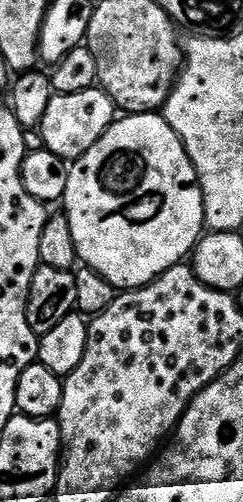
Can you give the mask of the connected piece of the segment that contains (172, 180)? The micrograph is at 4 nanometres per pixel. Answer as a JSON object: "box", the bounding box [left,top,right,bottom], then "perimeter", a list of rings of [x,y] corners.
{"box":[61,111,205,290],"perimeter":[[[158,111],[137,112],[116,119],[97,146],[70,165],[68,186],[61,199],[62,211],[73,230],[79,260],[116,290],[143,288],[194,253],[205,232],[203,191],[199,175],[173,126]]]}

